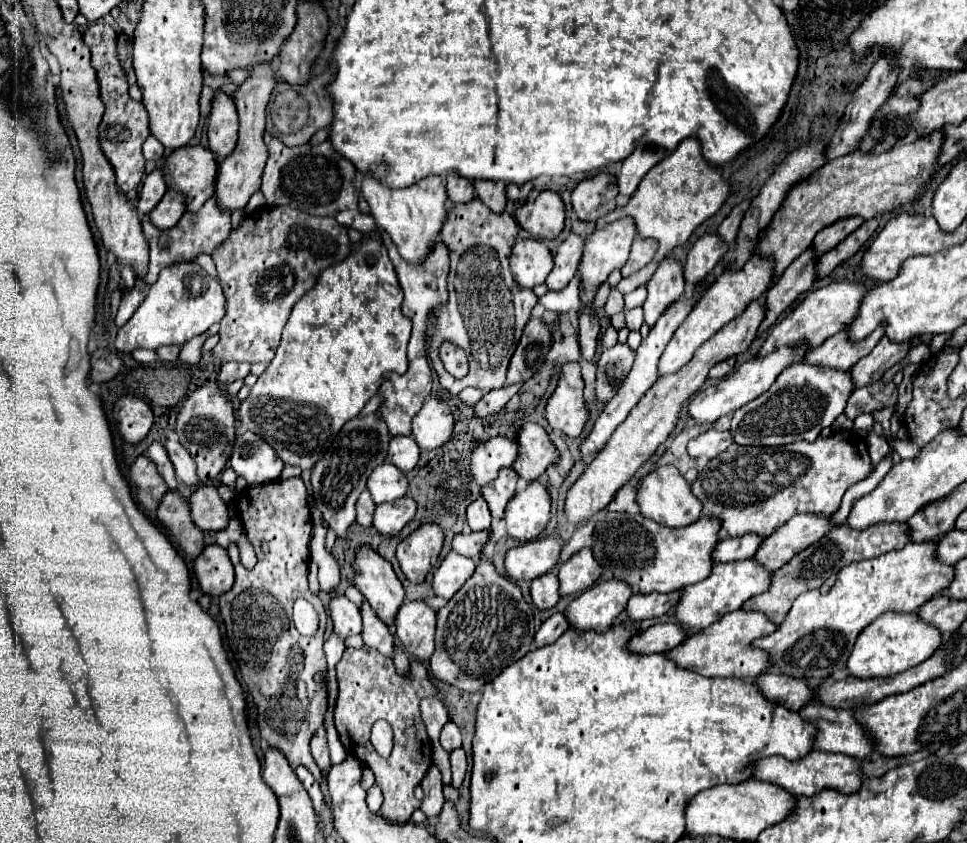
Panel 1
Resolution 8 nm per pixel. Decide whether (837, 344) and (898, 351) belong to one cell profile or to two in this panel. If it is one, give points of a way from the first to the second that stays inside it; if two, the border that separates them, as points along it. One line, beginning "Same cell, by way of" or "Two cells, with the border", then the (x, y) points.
Two cells, with the border (851, 370), (858, 361), (861, 361), (872, 352), (872, 349), (876, 347), (885, 334)

